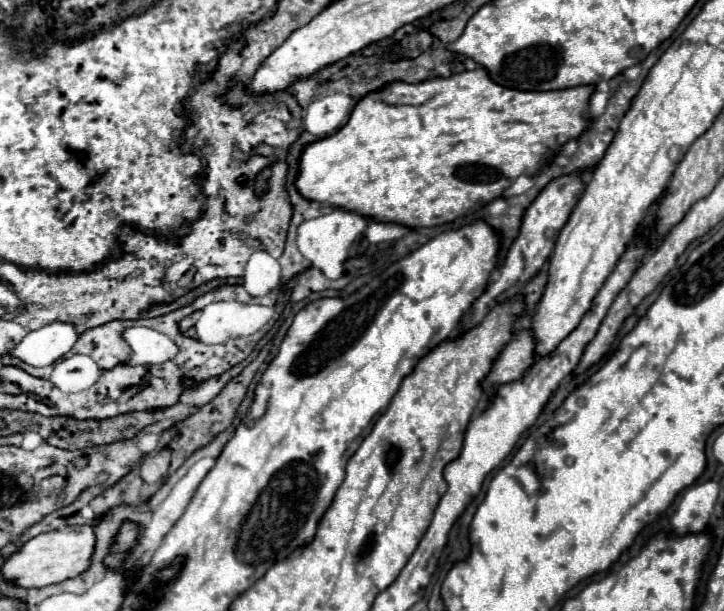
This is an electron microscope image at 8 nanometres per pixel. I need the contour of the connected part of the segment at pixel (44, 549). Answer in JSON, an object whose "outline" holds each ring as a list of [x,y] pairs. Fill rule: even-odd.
{"outline":[[[91,524],[73,526],[71,532],[39,534],[5,562],[3,576],[23,588],[49,586],[67,578],[75,578],[81,572],[85,572],[91,566],[93,552],[95,552],[95,530]]]}

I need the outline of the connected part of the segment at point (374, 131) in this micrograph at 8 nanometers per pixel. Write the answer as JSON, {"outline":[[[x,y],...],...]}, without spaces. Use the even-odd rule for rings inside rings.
{"outline":[[[475,68],[473,72],[461,72],[461,74],[451,74],[447,78],[431,78],[419,84],[407,84],[407,82],[393,82],[387,84],[379,92],[367,94],[351,112],[349,122],[337,130],[333,136],[327,136],[323,140],[317,140],[309,144],[301,156],[299,164],[299,178],[297,178],[297,190],[313,202],[329,202],[333,206],[343,206],[345,210],[359,212],[363,216],[381,220],[381,222],[397,222],[405,224],[409,228],[423,228],[423,226],[441,226],[447,224],[459,216],[469,214],[469,208],[477,208],[481,204],[487,204],[495,198],[499,198],[519,176],[529,176],[535,178],[547,164],[551,164],[563,144],[569,140],[577,140],[593,122],[585,118],[585,112],[589,108],[589,100],[595,92],[595,86],[577,86],[577,88],[565,88],[565,90],[551,90],[551,92],[525,92],[525,90],[513,90],[513,88],[503,88],[495,84],[485,68]]]}

